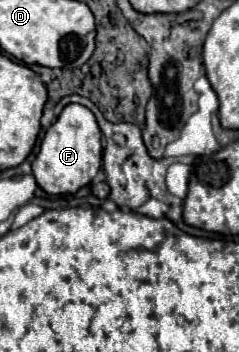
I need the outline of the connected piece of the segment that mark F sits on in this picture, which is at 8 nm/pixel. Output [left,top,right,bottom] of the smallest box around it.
[33,104,103,196]

